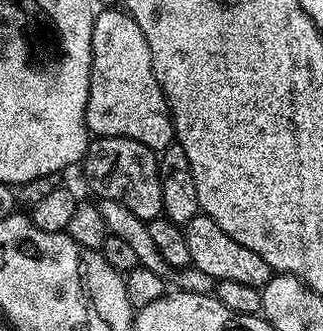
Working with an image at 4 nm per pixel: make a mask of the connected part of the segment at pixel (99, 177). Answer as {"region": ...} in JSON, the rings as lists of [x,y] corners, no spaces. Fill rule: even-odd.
{"region":[[[97,136],[89,139],[88,149],[84,152],[82,169],[88,179],[88,188],[100,200],[118,202],[130,210],[139,220],[161,219],[162,186],[160,185],[160,162],[157,153],[134,142],[134,138],[121,136]]]}

